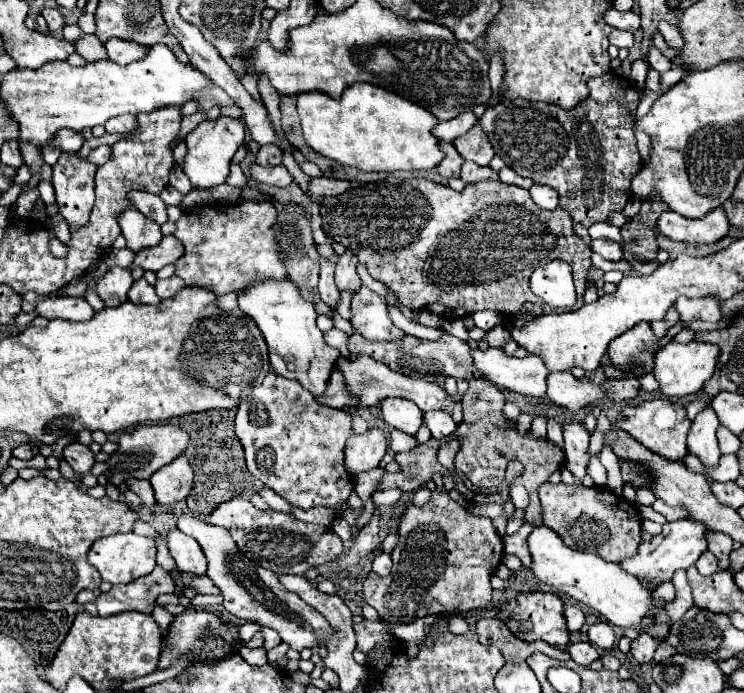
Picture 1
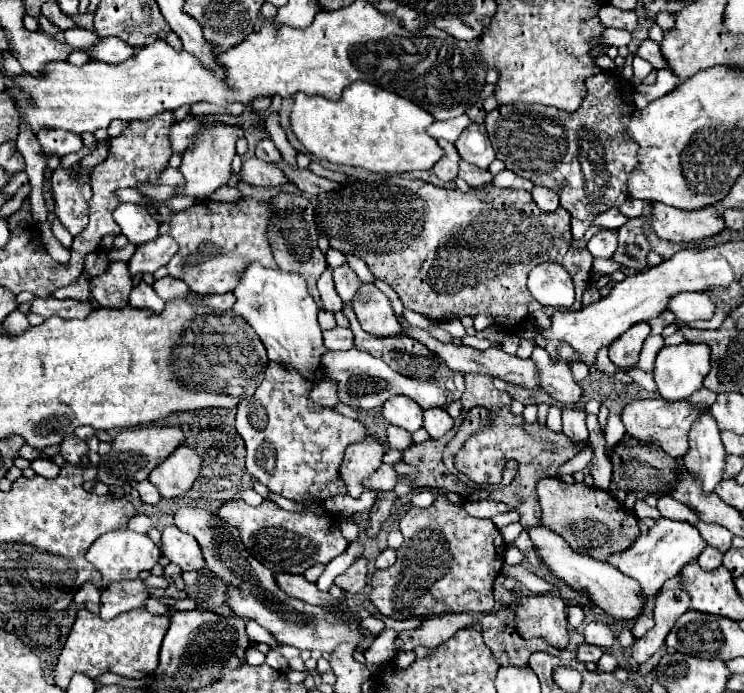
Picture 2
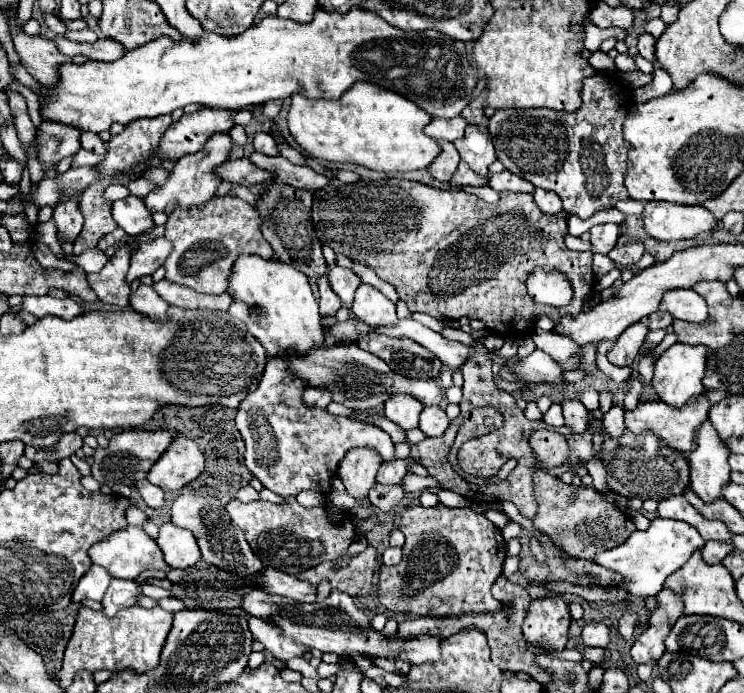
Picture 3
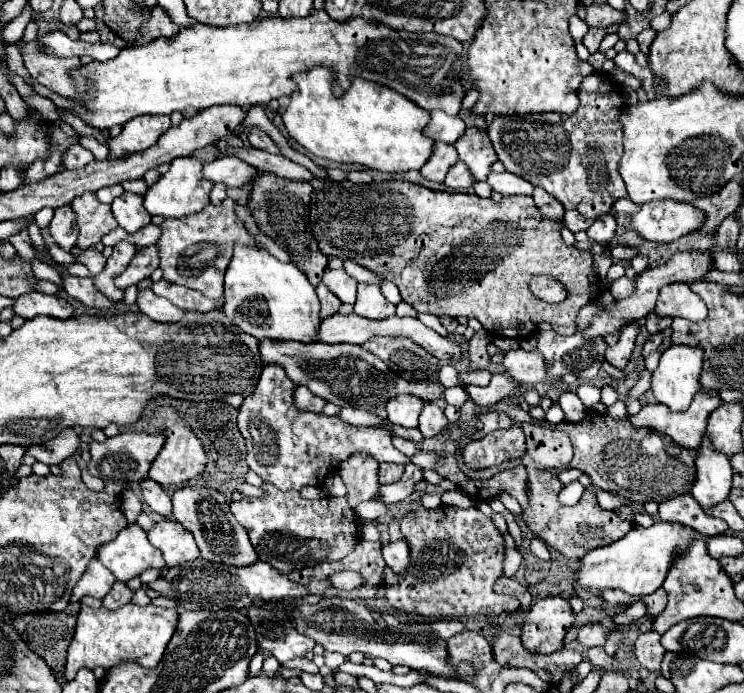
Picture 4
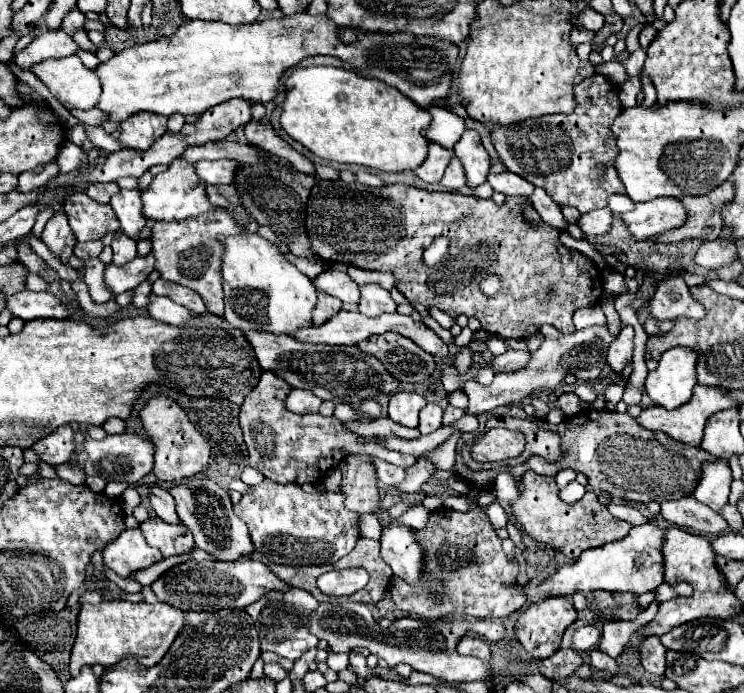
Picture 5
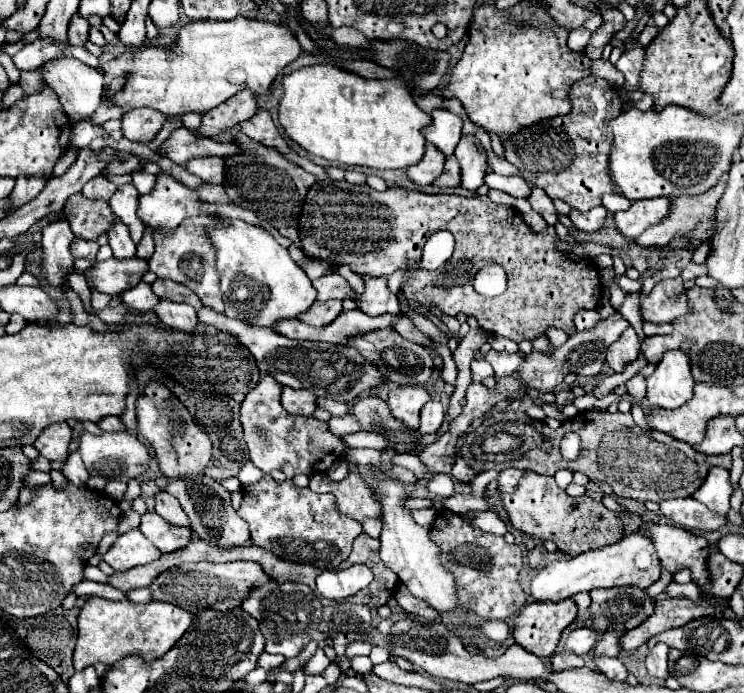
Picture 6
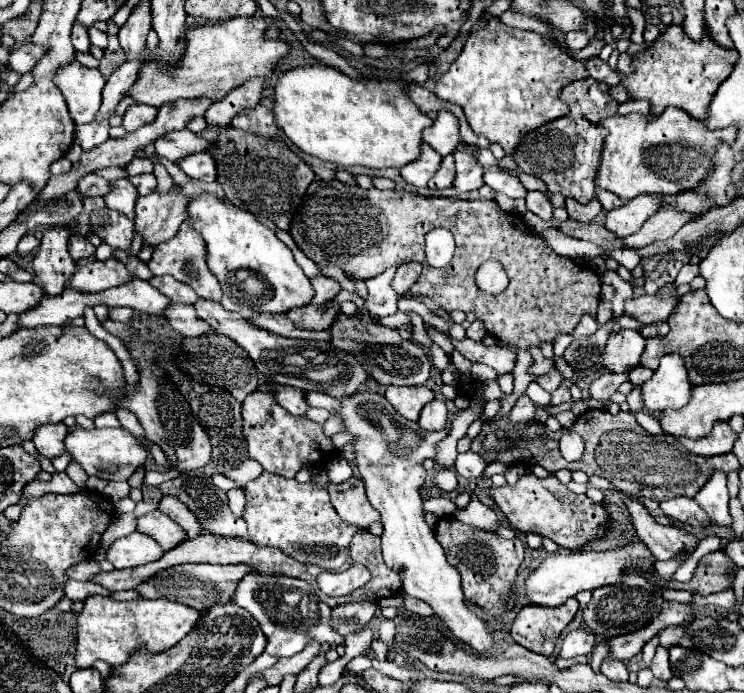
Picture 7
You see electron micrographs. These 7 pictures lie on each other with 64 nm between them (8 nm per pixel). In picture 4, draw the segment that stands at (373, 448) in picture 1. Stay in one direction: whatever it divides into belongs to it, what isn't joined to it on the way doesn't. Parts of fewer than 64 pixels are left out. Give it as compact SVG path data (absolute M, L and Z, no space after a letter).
M356 452L348 456L338 466L338 474L348 488L348 504L356 508L360 502L372 500L380 482L378 482L378 462L372 460L366 452Z

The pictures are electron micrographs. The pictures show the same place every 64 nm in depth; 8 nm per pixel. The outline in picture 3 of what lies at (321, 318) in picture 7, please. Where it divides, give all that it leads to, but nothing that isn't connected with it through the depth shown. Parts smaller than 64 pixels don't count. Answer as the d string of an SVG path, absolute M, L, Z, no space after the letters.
M320 276L318 290L320 290L320 314L322 316L334 316L342 304L340 304L340 298L332 292L328 276Z

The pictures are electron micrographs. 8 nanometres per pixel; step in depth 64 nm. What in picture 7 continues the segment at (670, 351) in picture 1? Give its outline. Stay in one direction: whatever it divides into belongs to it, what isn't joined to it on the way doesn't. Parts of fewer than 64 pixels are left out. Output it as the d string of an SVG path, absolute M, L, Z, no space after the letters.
M672 352L662 356L654 376L642 384L642 400L650 412L662 412L668 408L678 410L688 404L690 390L692 384L684 360Z

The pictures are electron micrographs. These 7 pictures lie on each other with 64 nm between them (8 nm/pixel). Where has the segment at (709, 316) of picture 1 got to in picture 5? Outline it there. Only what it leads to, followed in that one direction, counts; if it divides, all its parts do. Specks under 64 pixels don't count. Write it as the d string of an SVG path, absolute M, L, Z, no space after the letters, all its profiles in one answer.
M682 276L660 282L654 298L648 304L648 310L658 320L676 320L680 316L702 320L706 316L704 306L690 294L690 288Z

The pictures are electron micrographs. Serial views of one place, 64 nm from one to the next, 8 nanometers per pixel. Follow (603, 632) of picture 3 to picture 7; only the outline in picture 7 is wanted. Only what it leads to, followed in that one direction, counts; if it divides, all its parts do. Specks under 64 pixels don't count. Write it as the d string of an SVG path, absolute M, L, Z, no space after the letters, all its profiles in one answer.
M572 630L566 638L564 638L564 642L562 642L562 646L560 646L560 656L562 658L574 658L574 656L588 656L590 652L592 652L592 648L594 648L594 642L596 642L596 638L594 638L594 634L592 632L588 632L588 630Z

